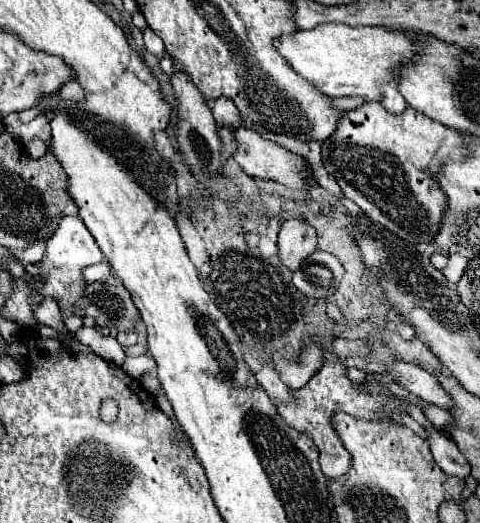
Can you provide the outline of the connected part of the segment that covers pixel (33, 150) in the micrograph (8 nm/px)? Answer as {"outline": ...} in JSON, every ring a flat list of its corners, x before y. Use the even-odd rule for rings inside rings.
{"outline":[[29,140,27,142,27,152,33,158,41,158,47,152,47,144,43,140]]}

